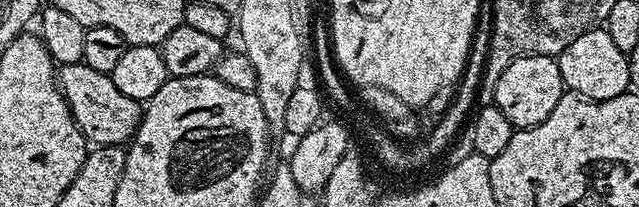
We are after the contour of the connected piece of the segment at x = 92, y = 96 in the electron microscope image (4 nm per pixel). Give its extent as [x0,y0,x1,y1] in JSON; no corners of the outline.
[58,61,142,147]

